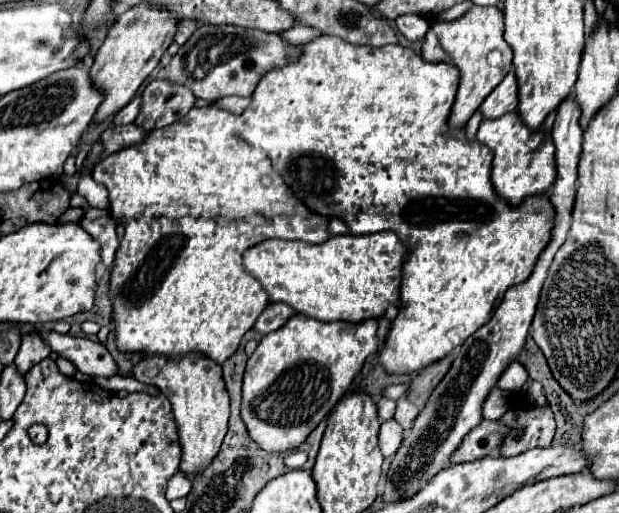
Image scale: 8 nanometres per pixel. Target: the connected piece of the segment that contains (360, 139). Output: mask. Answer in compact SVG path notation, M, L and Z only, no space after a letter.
M320 36L312 40L310 44L304 44L304 54L300 56L298 62L286 64L284 68L268 72L258 88L252 94L252 104L250 108L244 110L244 126L240 136L254 144L260 146L268 158L274 162L278 172L284 176L286 184L292 188L292 192L314 212L320 212L324 216L336 216L344 220L350 228L352 234L370 234L370 232L382 232L382 230L394 230L400 238L400 242L408 248L412 248L406 264L404 264L404 274L402 274L402 290L400 290L400 300L402 308L392 322L388 340L384 348L380 350L378 358L380 364L386 368L386 372L392 374L410 374L426 368L428 364L448 356L454 348L462 346L468 336L472 336L480 326L484 326L494 310L496 302L502 300L504 292L510 286L516 286L524 280L530 278L538 256L542 250L548 246L552 238L552 222L554 222L554 208L548 200L548 194L538 194L524 198L518 206L508 204L506 200L500 200L496 196L496 190L492 188L490 180L490 170L492 170L492 150L478 140L468 140L464 128L452 128L448 126L448 116L456 98L458 90L458 68L452 68L448 62L424 62L420 54L416 54L412 48L402 48L402 46L382 46L382 48L372 48L372 46L352 46L350 42L340 40L338 36Z

